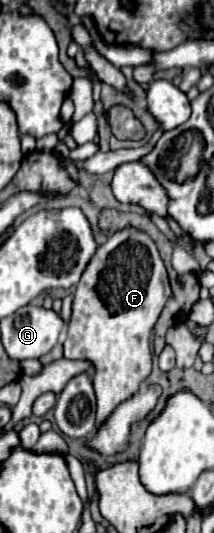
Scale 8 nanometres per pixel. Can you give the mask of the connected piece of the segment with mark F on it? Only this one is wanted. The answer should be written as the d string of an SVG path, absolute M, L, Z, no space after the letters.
M125 228L113 234L103 246L97 248L95 256L87 264L75 288L71 320L67 328L67 338L63 342L63 356L69 360L89 360L95 368L93 374L93 390L97 398L95 428L99 428L121 402L129 400L151 374L153 354L149 348L149 336L169 296L171 296L171 284L169 284L167 268L157 252L155 242L141 230Z

